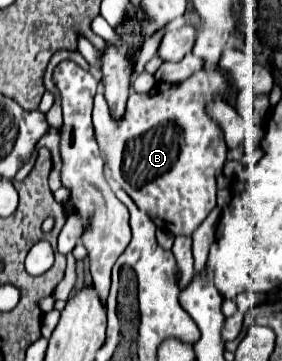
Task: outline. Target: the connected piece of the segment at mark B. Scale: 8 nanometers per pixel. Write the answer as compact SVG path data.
M197 71L183 83L169 85L157 83L149 93L131 93L127 109L121 119L113 119L102 93L97 93L93 103L93 129L95 139L105 161L107 179L119 183L119 187L133 199L133 203L151 217L151 221L173 235L193 235L201 221L215 207L215 179L225 165L225 141L221 129L205 113L205 103L213 97L221 97L229 87L229 81L219 71Z

